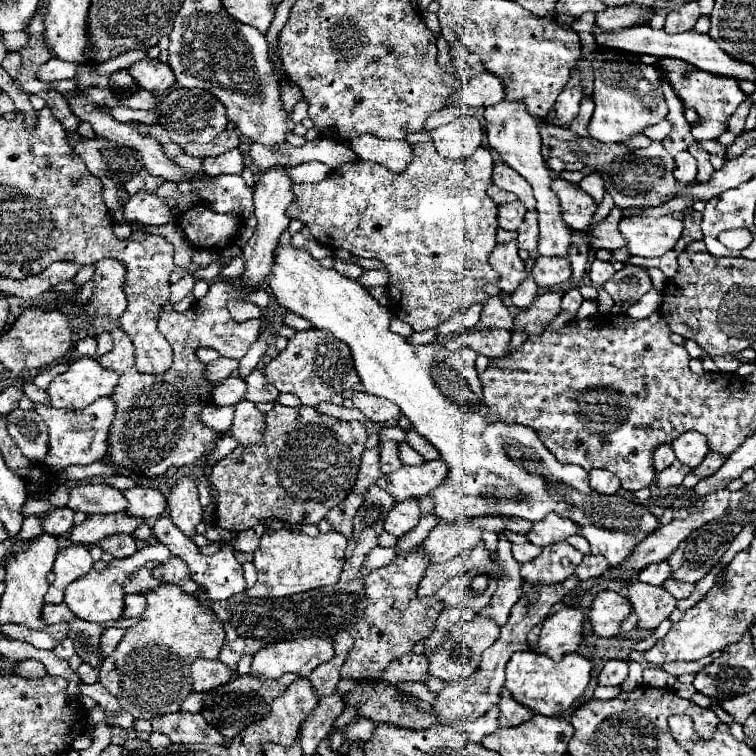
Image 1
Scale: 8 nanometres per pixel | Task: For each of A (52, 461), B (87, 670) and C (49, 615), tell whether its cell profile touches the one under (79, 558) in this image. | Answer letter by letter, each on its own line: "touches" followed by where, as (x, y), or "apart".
A: apart
B: apart
C: touches (53, 603)

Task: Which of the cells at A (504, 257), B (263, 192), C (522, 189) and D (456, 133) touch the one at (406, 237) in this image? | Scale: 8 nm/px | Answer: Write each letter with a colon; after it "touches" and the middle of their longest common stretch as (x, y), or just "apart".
A: touches (491, 265)
B: touches (290, 204)
C: touches (492, 170)
D: touches (452, 158)

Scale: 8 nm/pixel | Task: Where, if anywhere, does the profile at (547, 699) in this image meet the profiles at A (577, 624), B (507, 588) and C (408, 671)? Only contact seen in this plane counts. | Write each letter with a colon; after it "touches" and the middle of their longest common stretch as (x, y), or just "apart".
A: touches (551, 657)
B: apart
C: apart

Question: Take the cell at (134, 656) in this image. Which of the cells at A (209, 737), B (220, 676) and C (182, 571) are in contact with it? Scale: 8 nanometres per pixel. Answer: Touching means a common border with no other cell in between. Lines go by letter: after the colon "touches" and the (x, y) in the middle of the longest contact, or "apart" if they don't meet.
A: touches (156, 717)
B: touches (190, 666)
C: touches (179, 588)

